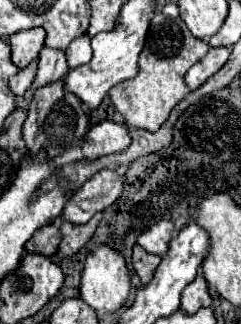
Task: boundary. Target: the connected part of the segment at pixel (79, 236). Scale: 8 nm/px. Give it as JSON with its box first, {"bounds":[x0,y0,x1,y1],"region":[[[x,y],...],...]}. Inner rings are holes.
{"bounds":[52,213,102,259],"region":[[[102,213],[94,215],[88,223],[84,225],[70,225],[70,223],[62,223],[60,225],[60,233],[62,233],[62,241],[58,245],[58,251],[52,255],[56,259],[64,259],[64,257],[72,257],[74,253],[78,253],[94,235],[98,221],[100,221]]]}

